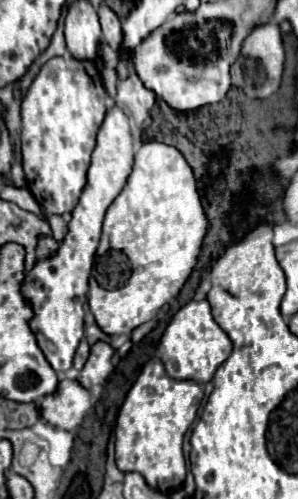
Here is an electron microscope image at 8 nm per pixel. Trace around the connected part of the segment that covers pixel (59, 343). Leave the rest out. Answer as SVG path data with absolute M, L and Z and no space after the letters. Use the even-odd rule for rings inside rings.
M114 106L106 112L106 118L100 126L98 142L92 152L92 164L88 170L88 182L82 190L78 206L71 213L67 235L50 260L38 262L26 274L22 292L34 308L34 318L30 326L32 326L32 332L36 334L40 350L44 352L54 372L66 372L68 368L72 368L76 346L80 338L84 336L82 304L84 300L87 300L88 282L94 266L96 246L99 244L102 232L104 212L124 188L132 172L132 162L134 158L132 158L130 120L128 120L128 114L120 106Z

